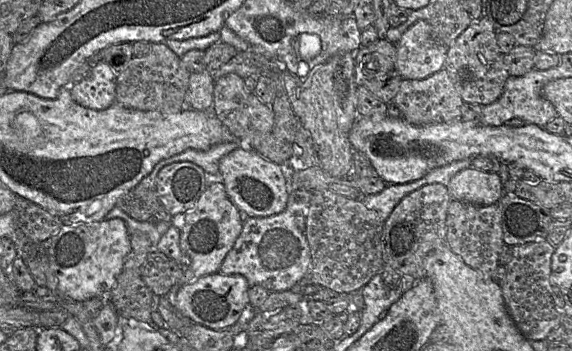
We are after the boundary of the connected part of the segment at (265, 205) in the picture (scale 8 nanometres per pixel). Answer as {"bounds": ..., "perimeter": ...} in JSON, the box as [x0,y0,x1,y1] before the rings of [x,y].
{"bounds":[219,147,290,217],"perimeter":[[[238,147],[219,162],[219,173],[226,193],[243,215],[267,217],[286,208],[290,186],[281,165],[267,160],[250,148]]]}

